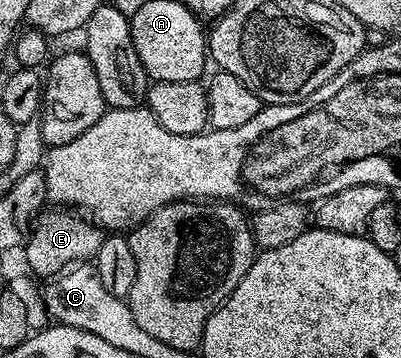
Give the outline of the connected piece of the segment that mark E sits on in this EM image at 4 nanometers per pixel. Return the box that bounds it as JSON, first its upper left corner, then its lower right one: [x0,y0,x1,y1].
[25,206,105,278]

